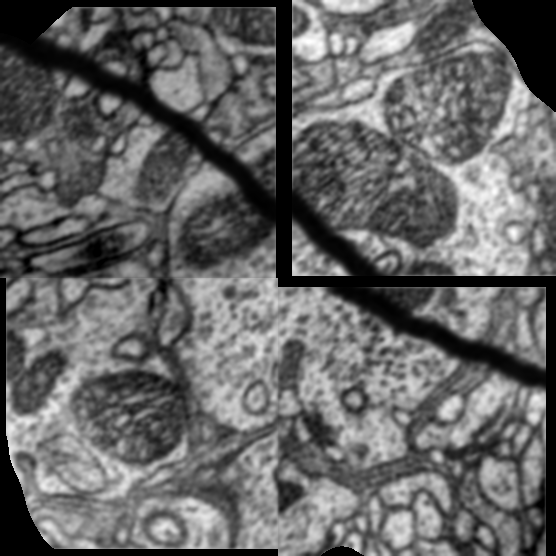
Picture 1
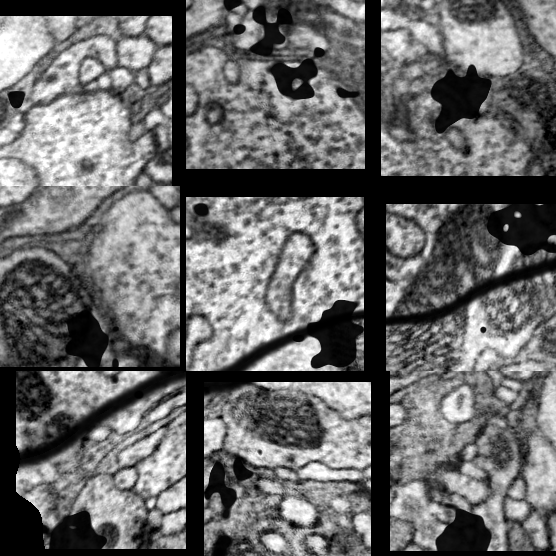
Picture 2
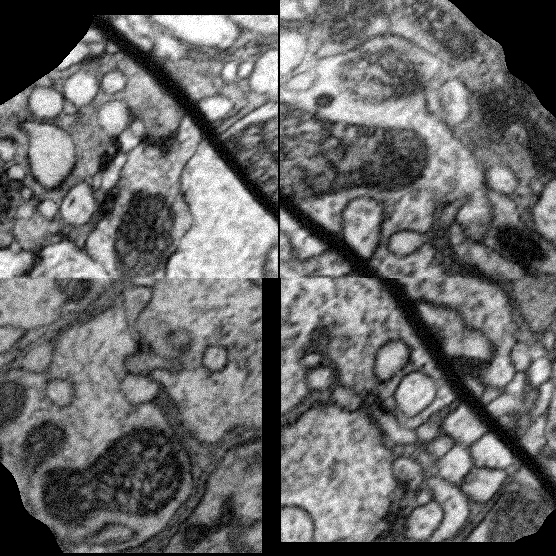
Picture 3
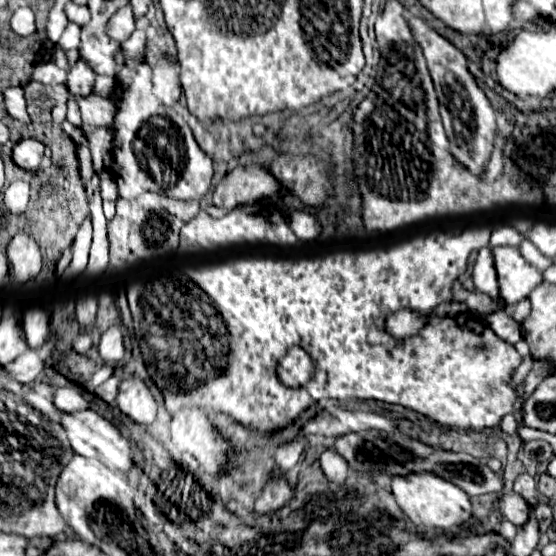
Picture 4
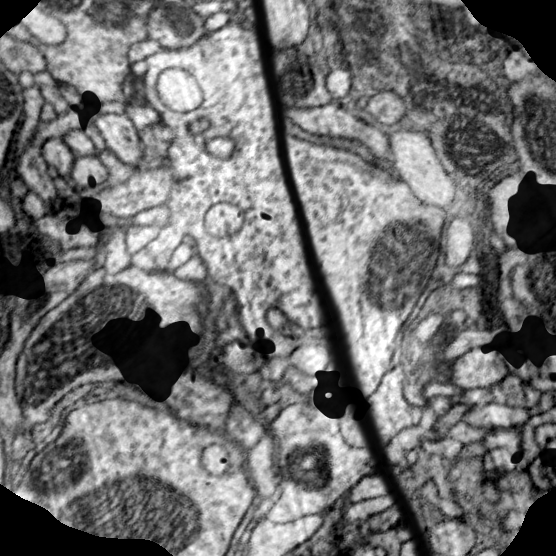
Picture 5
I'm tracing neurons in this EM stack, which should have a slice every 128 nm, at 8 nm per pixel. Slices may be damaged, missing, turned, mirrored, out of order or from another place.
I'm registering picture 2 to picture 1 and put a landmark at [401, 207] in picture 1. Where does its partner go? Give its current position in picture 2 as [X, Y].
[446, 281]

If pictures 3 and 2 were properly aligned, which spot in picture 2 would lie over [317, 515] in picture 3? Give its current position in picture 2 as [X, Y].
[42, 163]

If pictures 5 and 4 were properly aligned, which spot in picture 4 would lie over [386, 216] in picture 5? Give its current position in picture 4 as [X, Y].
[220, 352]

